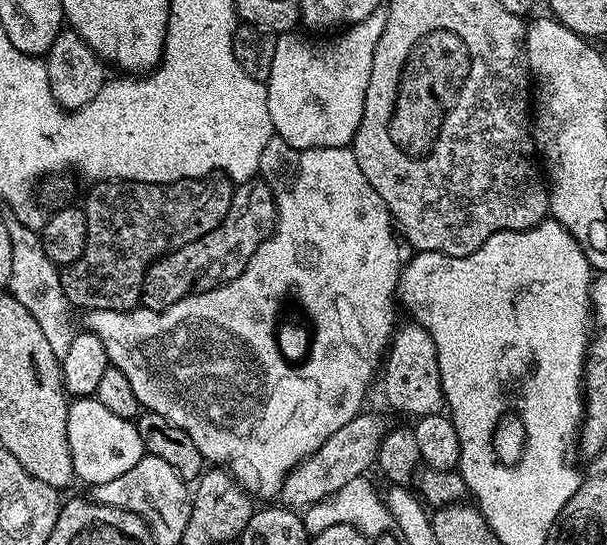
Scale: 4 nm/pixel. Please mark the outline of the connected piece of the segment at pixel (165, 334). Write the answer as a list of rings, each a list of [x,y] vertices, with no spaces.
[[[273,136],[269,140],[269,144],[265,144],[265,152],[261,152],[259,174],[264,182],[273,184],[271,191],[275,197],[275,216],[277,221],[275,224],[275,231],[259,245],[257,252],[253,252],[249,264],[245,264],[245,268],[239,276],[231,279],[229,282],[224,282],[213,287],[212,290],[206,290],[203,294],[190,294],[189,296],[185,296],[181,300],[177,300],[171,306],[165,307],[164,310],[148,310],[146,308],[136,308],[134,310],[92,310],[86,315],[87,322],[85,322],[85,326],[86,329],[97,336],[97,340],[101,340],[101,344],[105,344],[108,363],[118,368],[121,372],[125,372],[125,376],[129,380],[129,384],[133,387],[133,392],[137,395],[137,400],[143,410],[157,412],[157,416],[165,416],[165,420],[169,420],[169,424],[177,424],[177,428],[181,428],[181,432],[185,432],[189,436],[189,440],[193,440],[193,444],[197,444],[201,456],[208,463],[227,464],[223,462],[231,462],[231,466],[229,465],[229,472],[248,494],[254,496],[256,499],[267,498],[263,500],[271,500],[274,499],[271,498],[274,494],[276,497],[276,495],[282,491],[283,482],[286,480],[288,472],[290,472],[298,462],[303,462],[309,455],[315,454],[317,448],[321,448],[321,444],[325,444],[325,440],[329,440],[329,436],[333,436],[333,432],[337,432],[337,428],[345,428],[345,424],[349,424],[349,420],[353,420],[364,409],[363,401],[366,400],[367,389],[371,386],[371,377],[374,376],[375,369],[377,369],[376,374],[380,369],[381,363],[385,358],[385,351],[388,349],[389,343],[393,338],[393,331],[396,329],[395,306],[397,310],[397,287],[399,285],[399,276],[401,273],[401,258],[399,262],[400,243],[397,241],[397,234],[393,229],[391,213],[385,208],[381,196],[377,196],[377,192],[373,192],[373,184],[369,184],[369,180],[365,180],[365,172],[361,172],[361,168],[357,164],[357,156],[355,155],[354,149],[342,146],[341,148],[298,150],[290,146],[285,139]]]

